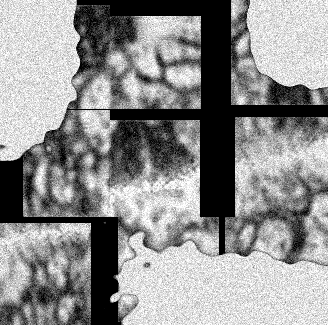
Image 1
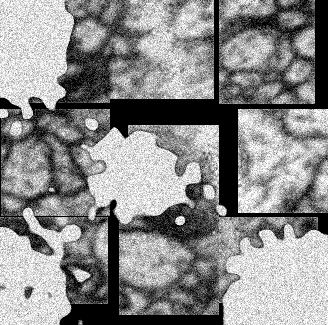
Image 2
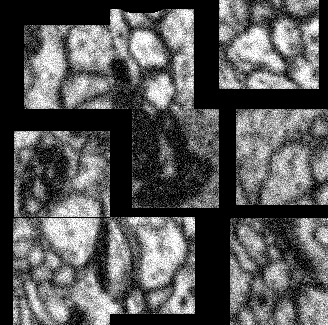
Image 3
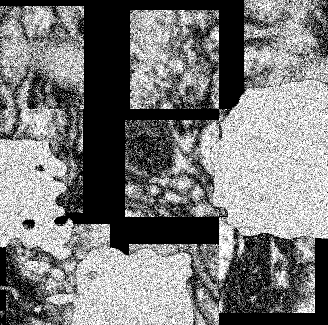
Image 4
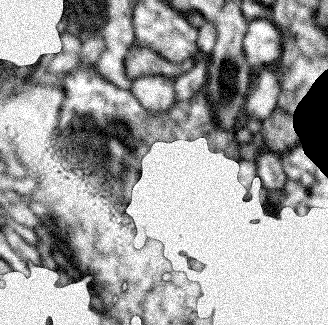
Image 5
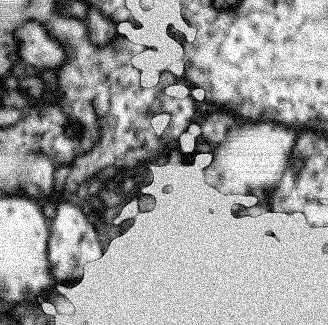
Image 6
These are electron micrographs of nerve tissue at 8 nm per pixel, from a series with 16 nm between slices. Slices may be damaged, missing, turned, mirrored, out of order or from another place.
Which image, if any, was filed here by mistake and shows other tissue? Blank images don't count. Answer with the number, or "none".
6

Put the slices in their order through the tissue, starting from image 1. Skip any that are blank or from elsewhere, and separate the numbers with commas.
1, 2, 3, 4, 5

